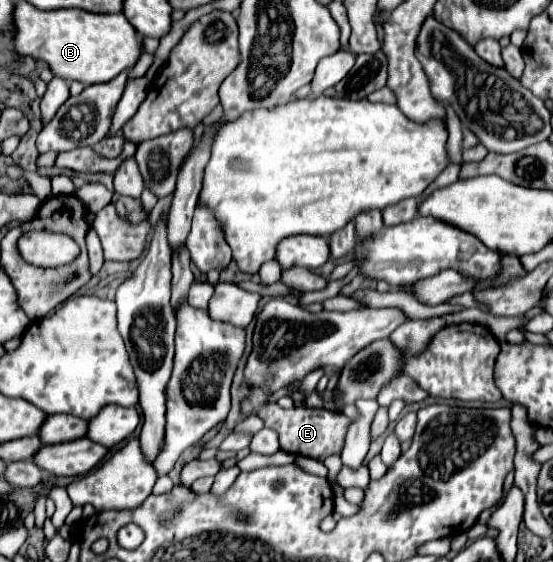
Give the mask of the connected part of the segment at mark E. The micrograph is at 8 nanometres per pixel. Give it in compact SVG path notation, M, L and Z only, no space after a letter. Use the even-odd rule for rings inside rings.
M268 404L258 412L258 416L264 420L264 424L278 432L280 436L280 448L284 452L292 452L296 456L306 456L314 460L324 460L330 454L338 454L344 446L344 436L348 430L350 420L342 412L332 412L326 408L290 408L282 410L278 404Z

